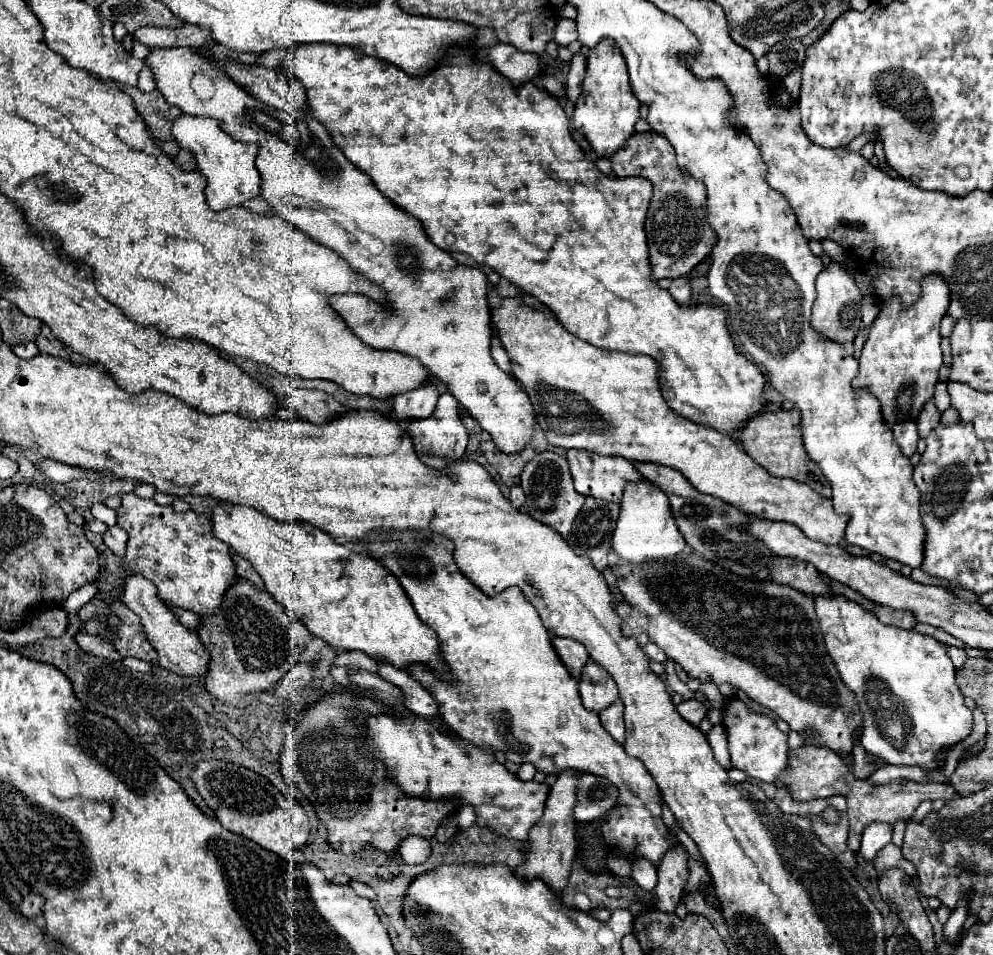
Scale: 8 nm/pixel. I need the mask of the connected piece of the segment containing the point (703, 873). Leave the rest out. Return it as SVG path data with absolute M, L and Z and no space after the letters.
M693 858L689 860L689 882L687 882L687 890L697 890L699 884L709 884L711 882L711 876L707 872L707 868L701 864L701 862L695 862Z

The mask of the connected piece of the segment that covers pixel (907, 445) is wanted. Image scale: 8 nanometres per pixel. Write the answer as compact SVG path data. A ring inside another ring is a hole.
M911 420L911 422L905 422L905 424L895 426L895 428L893 428L893 436L895 436L895 442L897 442L899 448L901 448L901 454L907 456L907 458L911 458L911 456L915 454L917 440L919 440L915 422Z

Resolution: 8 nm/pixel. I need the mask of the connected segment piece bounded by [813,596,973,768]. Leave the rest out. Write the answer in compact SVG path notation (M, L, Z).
M821 596L821 598L813 598L813 606L815 606L815 614L817 614L817 622L819 622L819 628L821 628L821 634L823 634L823 640L825 640L825 648L827 648L827 654L831 656L839 676L841 676L841 682L857 696L857 702L859 702L859 710L863 714L863 736L861 736L861 744L867 752L871 754L877 754L881 756L885 762L889 764L903 764L903 766L911 766L911 764L919 764L919 766L925 766L925 768L941 768L943 764L937 764L935 762L935 754L945 748L945 746L953 746L957 742L961 742L963 738L969 736L971 732L971 726L973 726L973 718L971 718L971 710L965 706L963 702L963 694L959 692L957 684L955 684L955 666L951 664L947 652L943 650L943 646L931 638L931 636L923 636L915 630L903 630L903 628L897 628L897 626L889 626L889 624L883 624L877 620L877 616L869 610L865 610L861 604L853 602L853 600L847 600L845 596Z

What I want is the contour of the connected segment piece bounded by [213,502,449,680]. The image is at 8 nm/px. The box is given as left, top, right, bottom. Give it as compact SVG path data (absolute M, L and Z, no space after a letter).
M221 502L215 506L213 534L229 544L237 554L247 558L263 578L267 592L271 592L277 602L285 604L293 618L303 620L309 632L323 638L331 648L363 650L365 654L383 658L399 668L405 668L411 662L425 662L441 678L449 680L447 666L439 658L437 634L417 618L415 608L411 606L411 600L403 592L403 586L397 582L397 578L391 576L391 572L373 558L335 542L329 534L315 526L301 522L277 522L241 504Z

